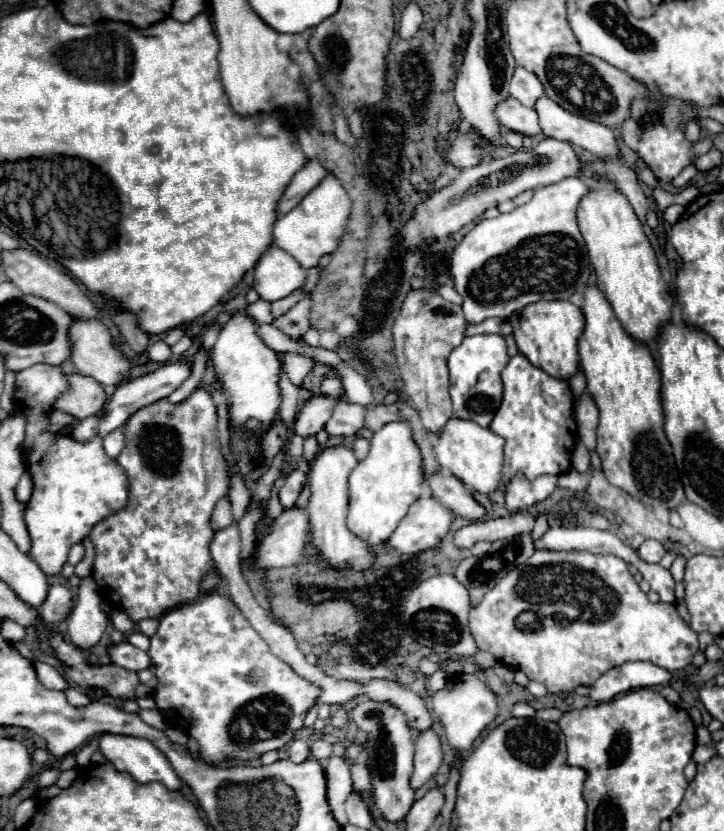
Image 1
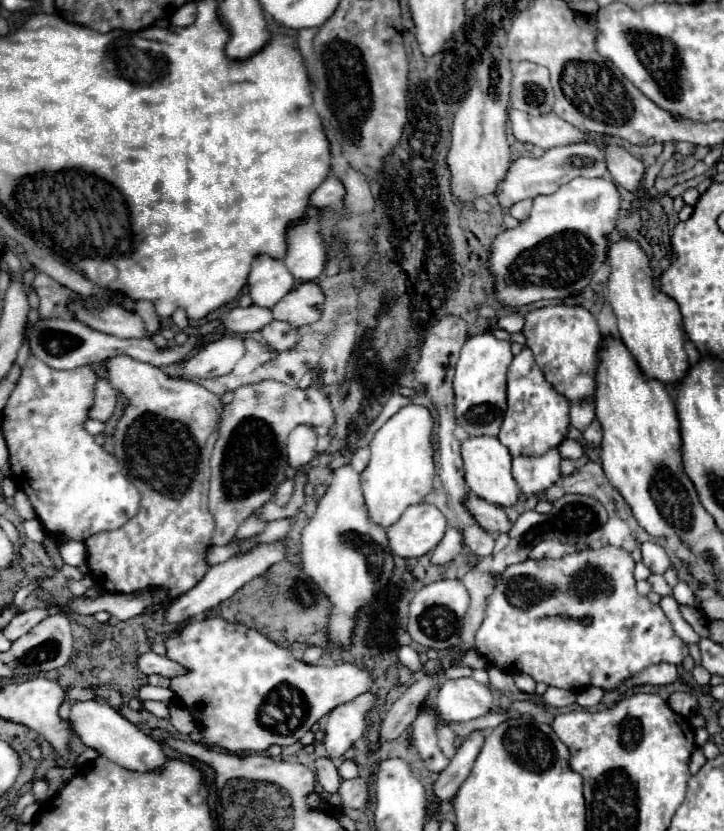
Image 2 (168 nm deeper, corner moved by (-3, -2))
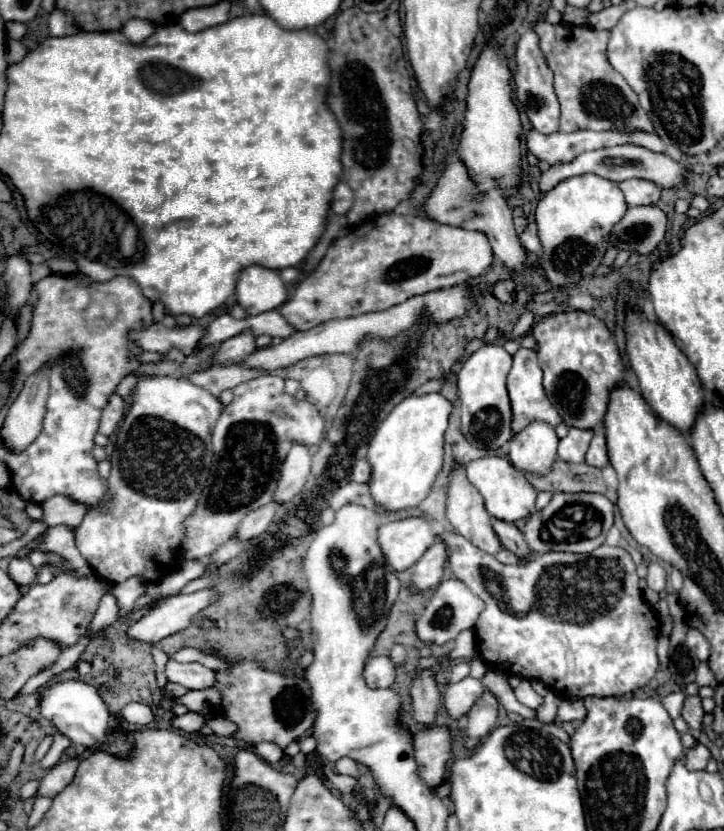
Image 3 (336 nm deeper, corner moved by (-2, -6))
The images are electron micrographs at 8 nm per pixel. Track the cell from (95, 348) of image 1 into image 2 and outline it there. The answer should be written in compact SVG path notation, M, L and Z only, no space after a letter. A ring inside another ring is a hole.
M126 354L108 358L104 366L110 386L120 394L124 394L130 402L130 412L124 412L116 424L114 456L118 458L118 464L122 466L130 482L134 482L134 486L140 490L142 500L138 514L130 522L126 522L116 530L98 532L84 542L88 548L88 568L94 582L98 582L110 594L130 594L140 590L164 588L166 598L144 610L144 614L152 614L164 610L178 596L192 590L208 572L206 554L212 546L214 516L208 510L208 480L206 480L208 462L204 454L208 438L218 428L222 402L216 394L208 392L204 386L192 380L166 376L160 368L134 360L132 356Z

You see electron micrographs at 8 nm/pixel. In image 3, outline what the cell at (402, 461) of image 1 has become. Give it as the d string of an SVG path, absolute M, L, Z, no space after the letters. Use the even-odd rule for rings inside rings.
M431 392L431 394L409 394L403 402L399 402L391 414L379 424L375 436L369 442L369 454L367 460L369 464L373 464L373 472L371 472L371 496L373 500L383 506L389 512L395 510L403 510L403 508L417 508L429 494L437 474L443 468L443 454L445 454L445 430L447 430L447 418L453 410L453 404L439 392Z

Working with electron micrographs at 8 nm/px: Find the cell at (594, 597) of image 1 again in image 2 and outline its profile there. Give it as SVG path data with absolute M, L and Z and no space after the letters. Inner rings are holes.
M598 546L558 560L526 560L500 574L496 592L488 598L486 618L476 632L476 650L504 672L524 672L536 682L578 692L588 686L614 688L638 670L668 662L680 666L690 654L688 644L674 634L670 620L658 604L638 594L634 560L616 546Z

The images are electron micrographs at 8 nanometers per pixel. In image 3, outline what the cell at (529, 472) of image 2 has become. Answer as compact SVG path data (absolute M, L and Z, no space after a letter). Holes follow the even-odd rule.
M531 422L509 440L509 458L515 468L545 474L557 458L557 434L547 422Z

